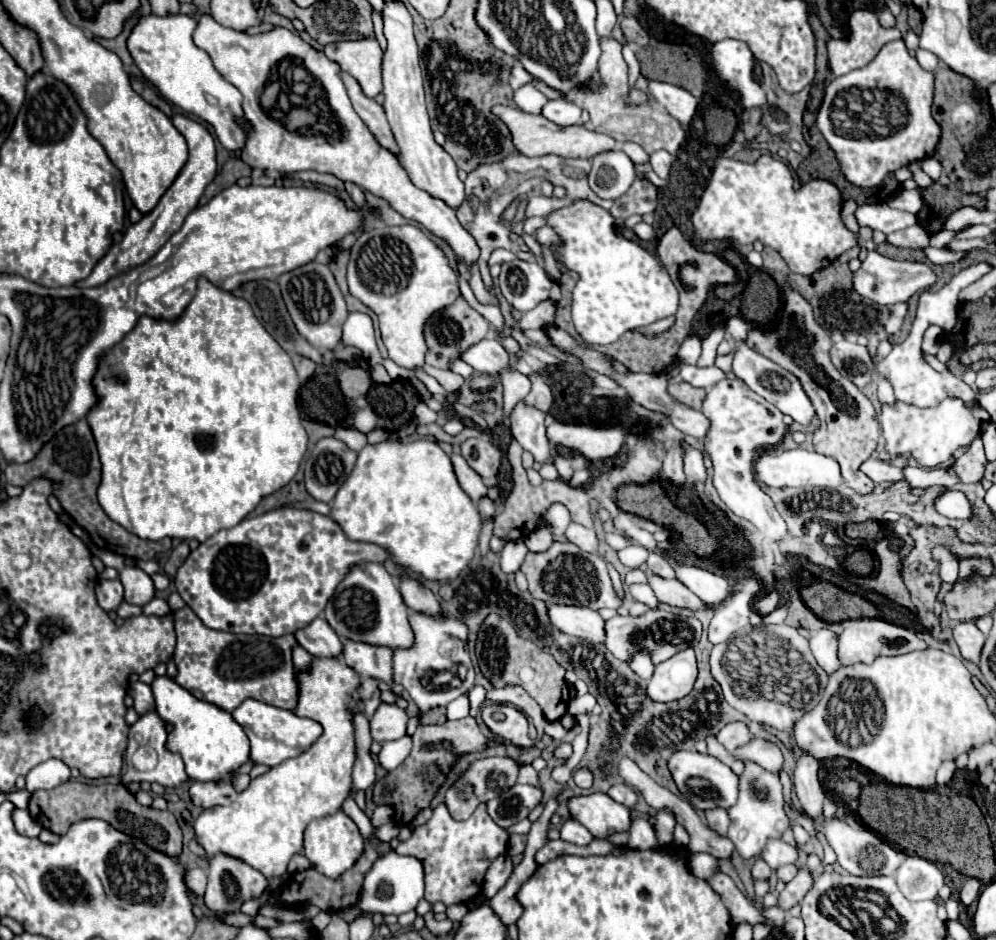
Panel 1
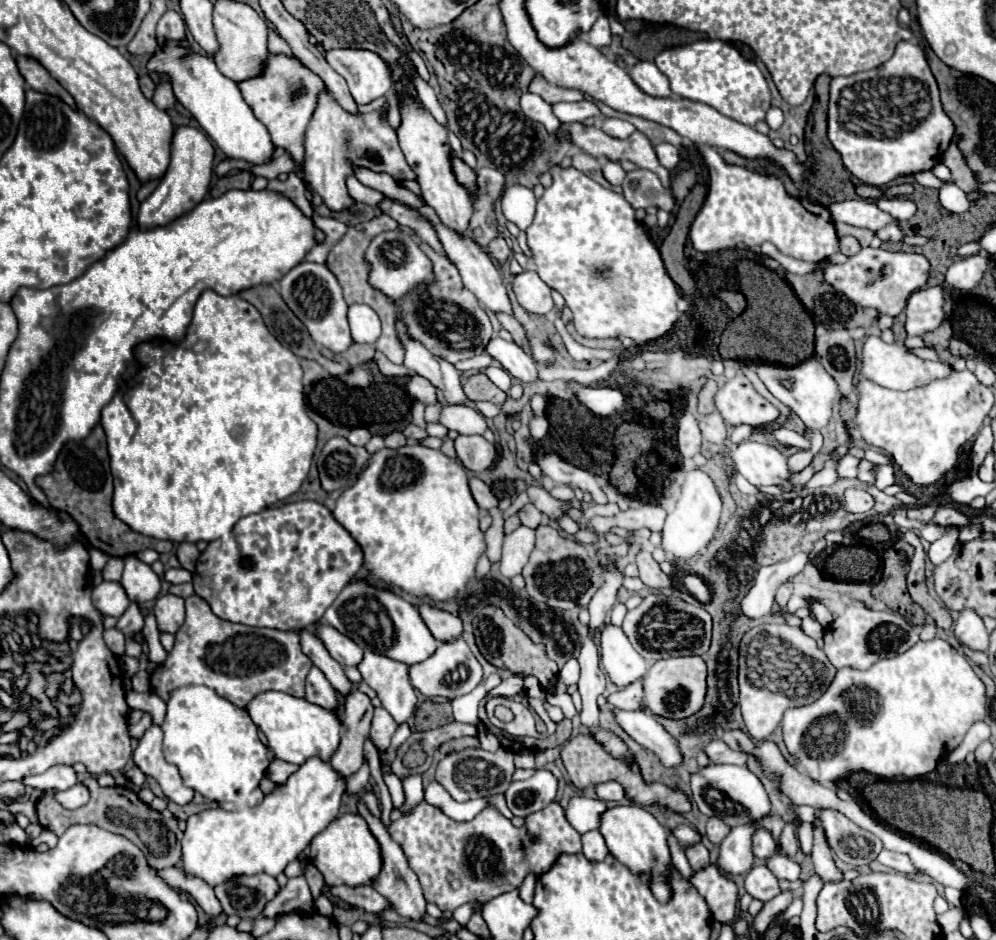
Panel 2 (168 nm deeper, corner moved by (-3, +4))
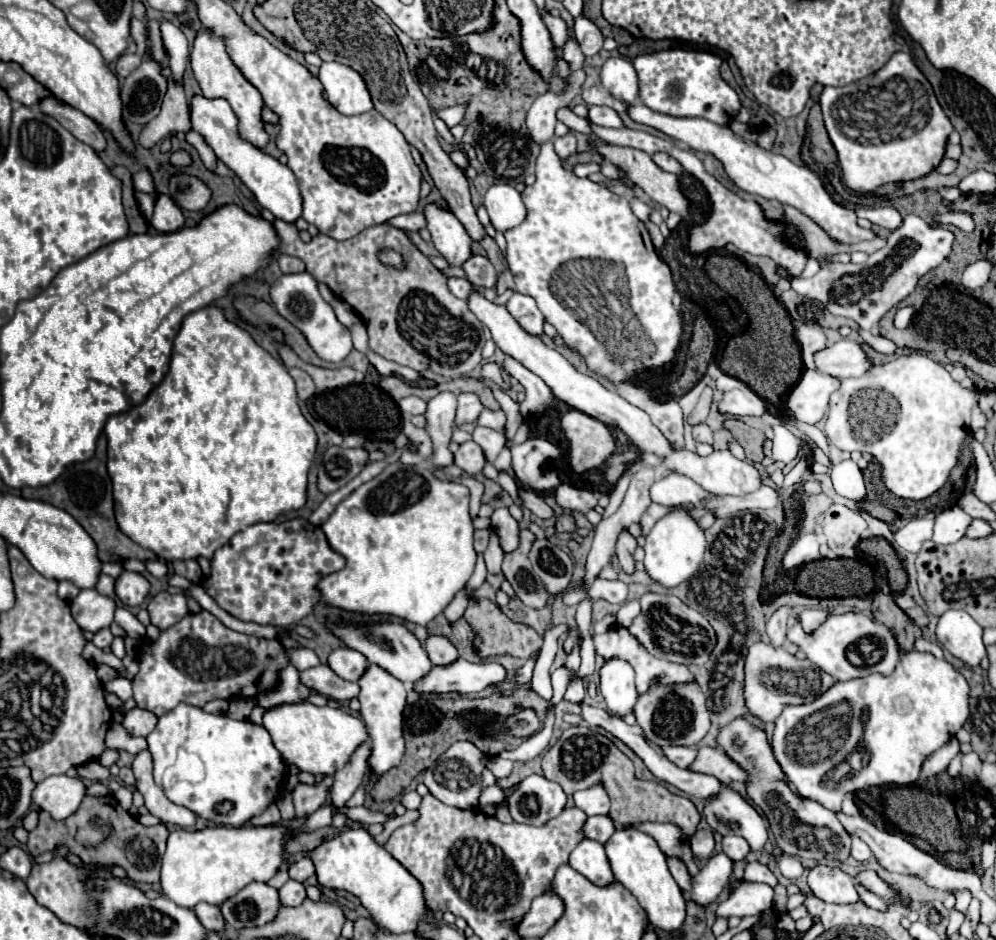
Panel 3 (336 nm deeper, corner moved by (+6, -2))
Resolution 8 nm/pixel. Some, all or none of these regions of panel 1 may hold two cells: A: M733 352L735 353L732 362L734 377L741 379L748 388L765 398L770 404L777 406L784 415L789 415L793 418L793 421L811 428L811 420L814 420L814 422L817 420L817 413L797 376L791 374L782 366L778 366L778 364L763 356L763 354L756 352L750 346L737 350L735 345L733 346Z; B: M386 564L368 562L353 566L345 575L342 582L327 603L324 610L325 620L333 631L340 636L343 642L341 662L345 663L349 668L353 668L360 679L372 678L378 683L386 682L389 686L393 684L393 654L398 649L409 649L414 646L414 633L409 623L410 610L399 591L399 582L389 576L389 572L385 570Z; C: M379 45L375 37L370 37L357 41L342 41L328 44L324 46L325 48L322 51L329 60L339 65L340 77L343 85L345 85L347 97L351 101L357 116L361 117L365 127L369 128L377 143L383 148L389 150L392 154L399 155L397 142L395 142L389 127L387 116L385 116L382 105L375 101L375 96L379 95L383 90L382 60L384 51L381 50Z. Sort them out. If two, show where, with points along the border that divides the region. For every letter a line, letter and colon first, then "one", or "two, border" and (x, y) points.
A: one
B: two, border (342, 639), (353, 639), (373, 645), (383, 645), (394, 650)
C: two, border (340, 71), (346, 71), (360, 85), (360, 89), (374, 99)

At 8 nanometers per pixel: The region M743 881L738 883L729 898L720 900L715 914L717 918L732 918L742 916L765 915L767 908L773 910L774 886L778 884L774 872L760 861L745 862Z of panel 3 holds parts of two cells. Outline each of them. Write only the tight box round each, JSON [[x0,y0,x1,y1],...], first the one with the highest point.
[[742,861,778,887],[715,881,774,918]]

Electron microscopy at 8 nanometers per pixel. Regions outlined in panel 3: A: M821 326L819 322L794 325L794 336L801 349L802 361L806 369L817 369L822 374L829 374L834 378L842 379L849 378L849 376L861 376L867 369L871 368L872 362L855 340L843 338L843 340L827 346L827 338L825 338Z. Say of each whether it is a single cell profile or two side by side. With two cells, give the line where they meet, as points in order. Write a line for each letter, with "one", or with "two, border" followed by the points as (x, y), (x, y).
A: two, border (826, 346), (818, 349), (813, 355), (816, 368)

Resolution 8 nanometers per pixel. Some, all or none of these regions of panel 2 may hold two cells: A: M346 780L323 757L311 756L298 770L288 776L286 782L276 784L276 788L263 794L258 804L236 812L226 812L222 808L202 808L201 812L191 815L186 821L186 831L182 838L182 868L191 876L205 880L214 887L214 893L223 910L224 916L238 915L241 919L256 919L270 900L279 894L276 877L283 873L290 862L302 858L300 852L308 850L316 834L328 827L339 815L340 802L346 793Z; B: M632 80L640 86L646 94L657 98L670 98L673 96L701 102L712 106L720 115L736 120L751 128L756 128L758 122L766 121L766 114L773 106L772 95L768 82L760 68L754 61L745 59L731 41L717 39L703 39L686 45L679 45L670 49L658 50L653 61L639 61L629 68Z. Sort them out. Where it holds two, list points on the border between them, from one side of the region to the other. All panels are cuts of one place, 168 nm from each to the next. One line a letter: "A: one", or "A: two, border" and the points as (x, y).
A: two, border (274, 877), (264, 871), (253, 874), (233, 875), (214, 887)
B: two, border (653, 60), (655, 65), (667, 77), (671, 92), (674, 95)

